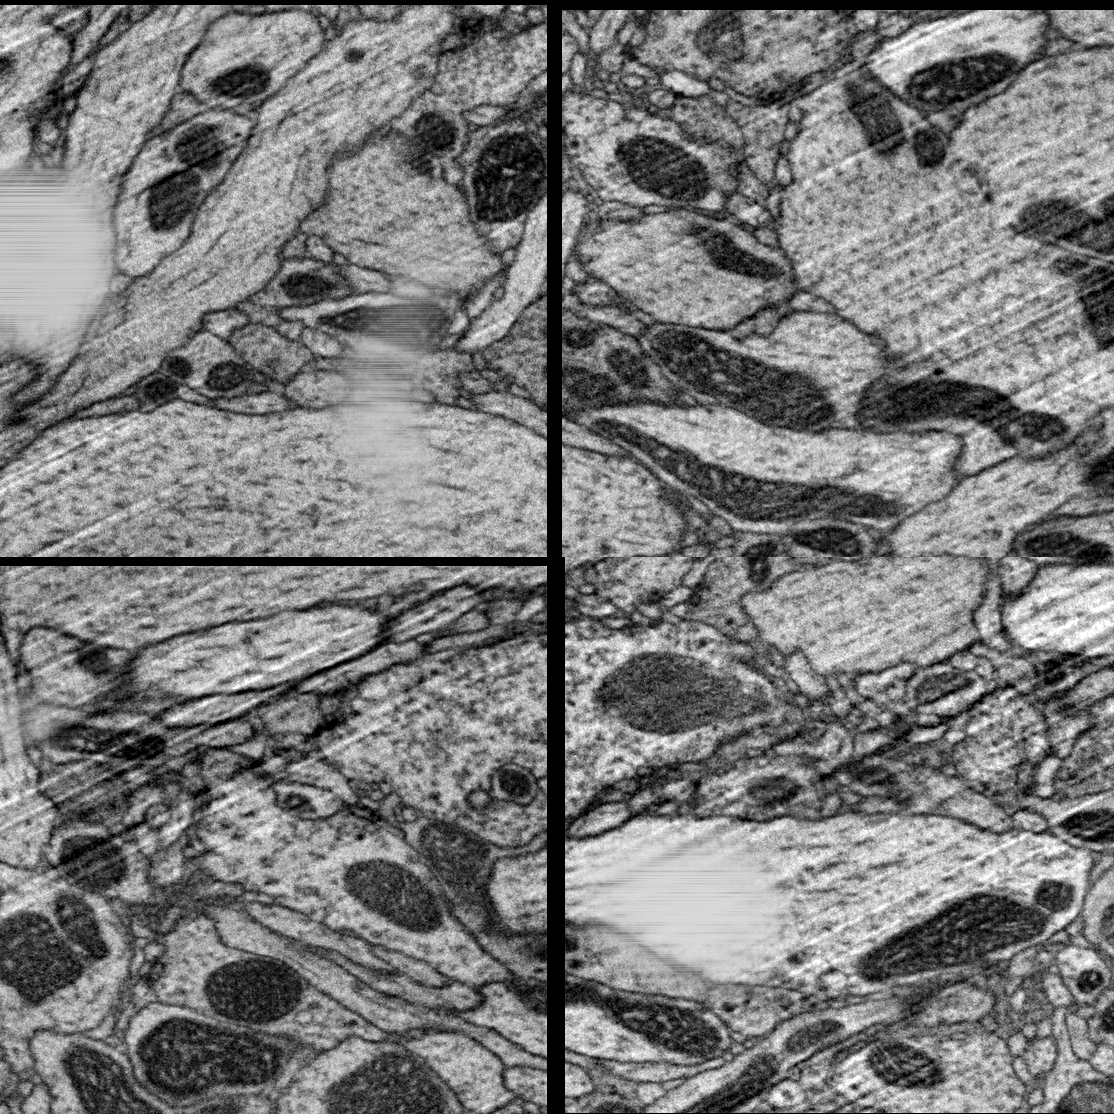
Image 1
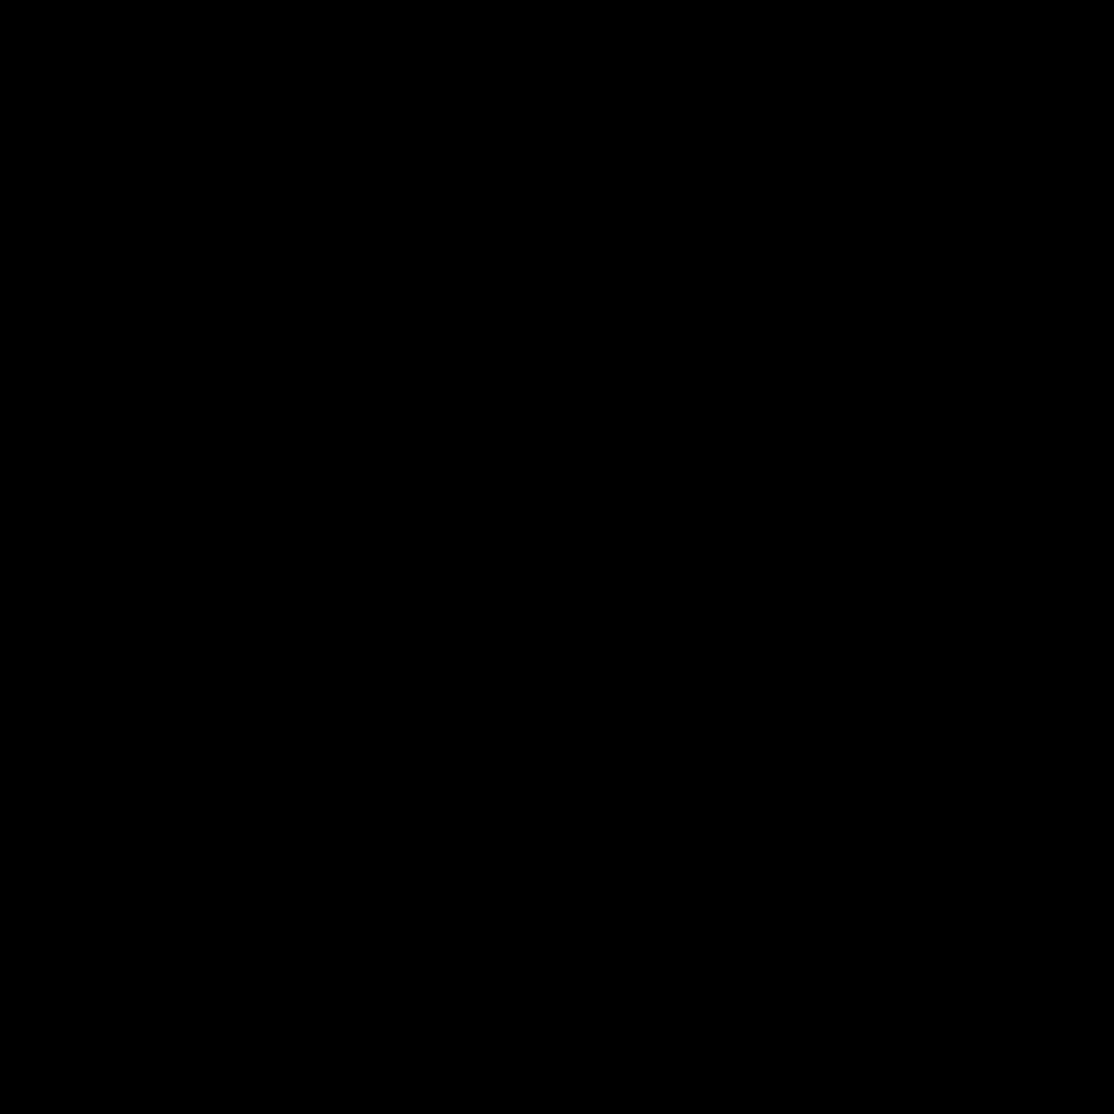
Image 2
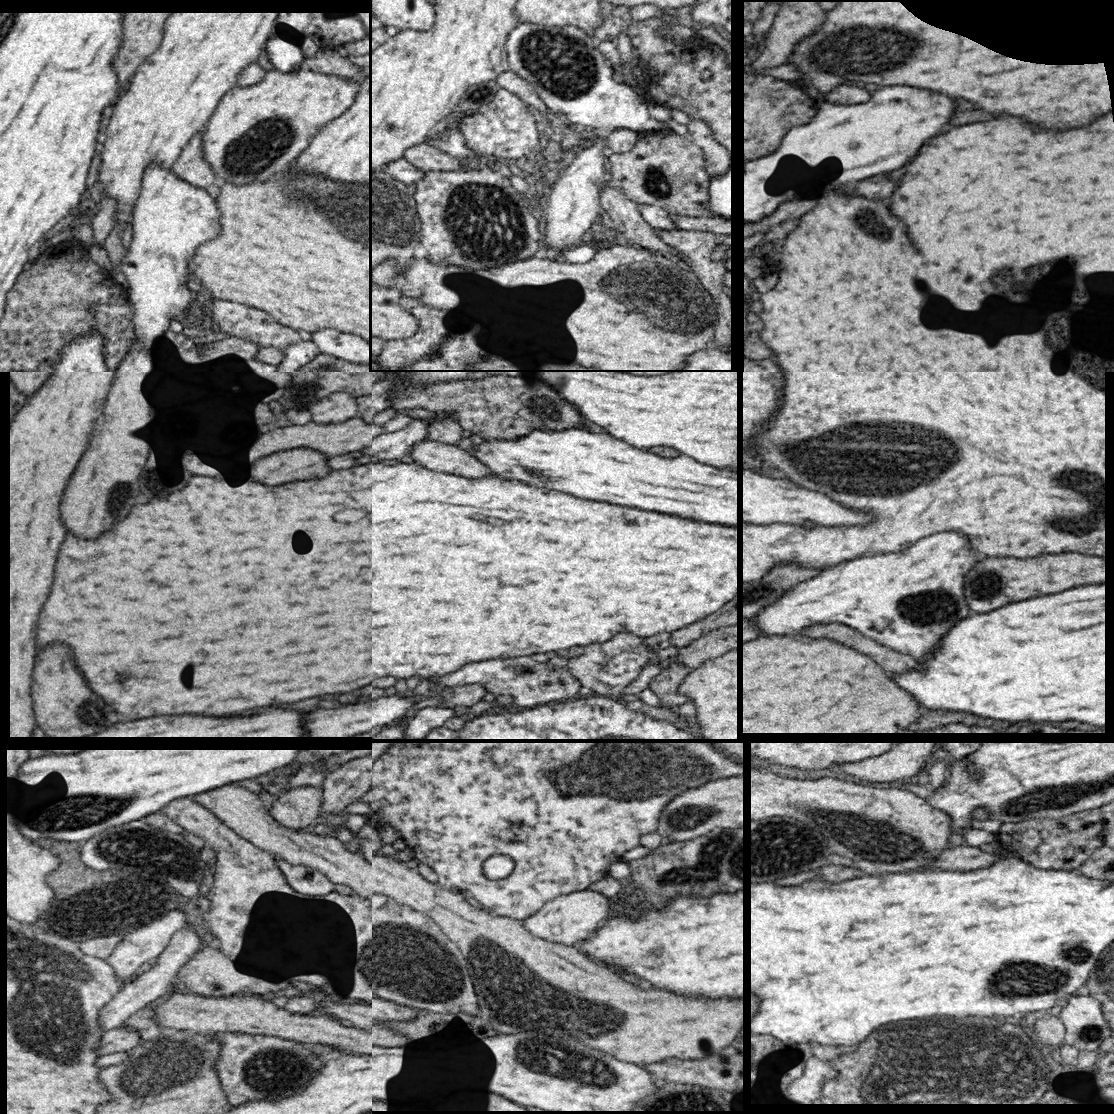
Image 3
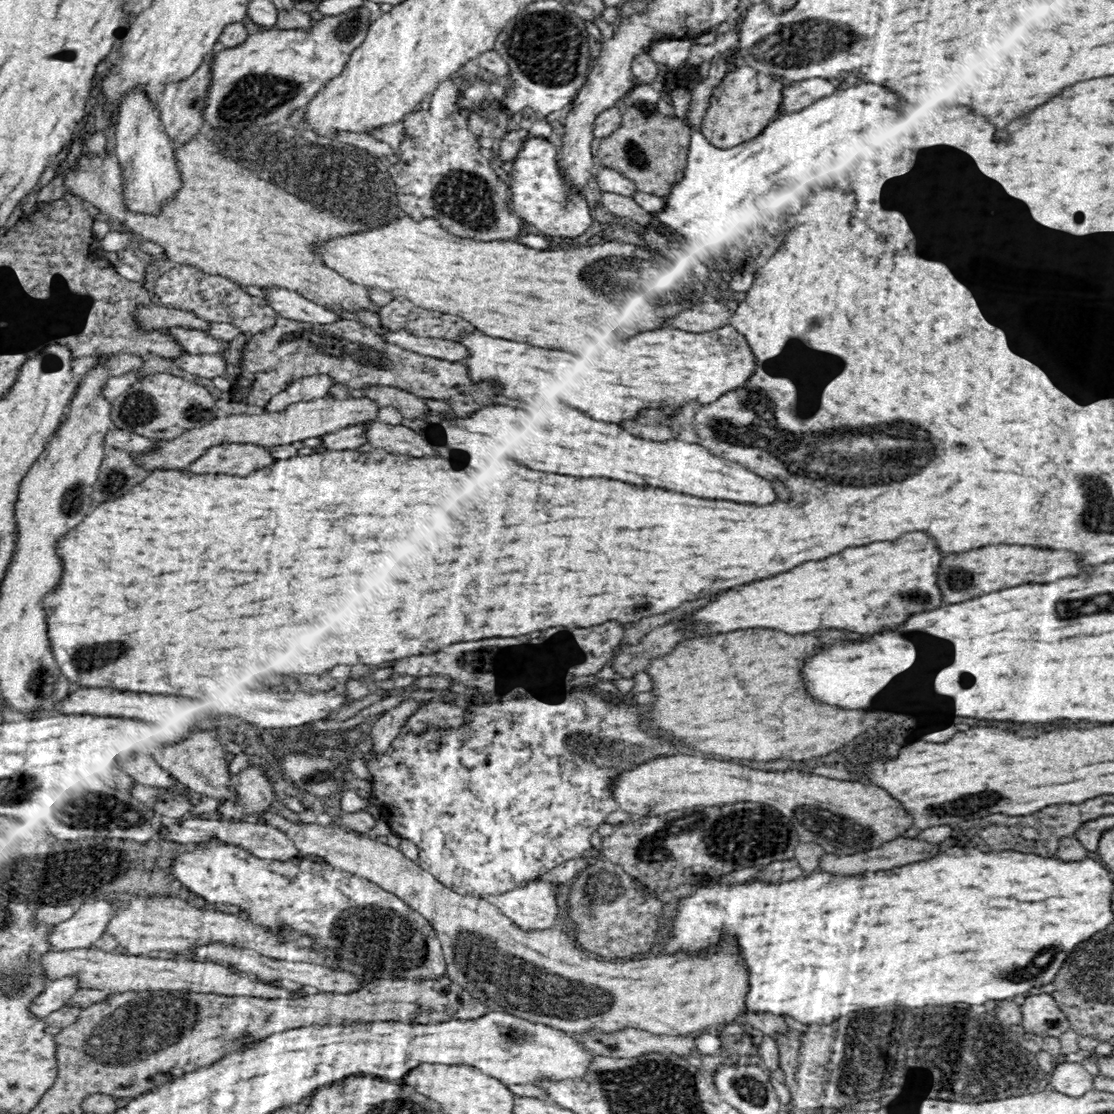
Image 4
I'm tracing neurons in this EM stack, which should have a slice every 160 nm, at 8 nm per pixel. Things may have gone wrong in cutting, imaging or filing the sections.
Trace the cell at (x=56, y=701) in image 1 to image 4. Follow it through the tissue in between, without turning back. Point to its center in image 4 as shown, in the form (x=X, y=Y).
(x=56, y=494)

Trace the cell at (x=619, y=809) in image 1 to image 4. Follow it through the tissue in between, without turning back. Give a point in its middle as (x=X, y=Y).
(x=534, y=906)

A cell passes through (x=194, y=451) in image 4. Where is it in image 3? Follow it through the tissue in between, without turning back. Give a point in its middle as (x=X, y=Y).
(x=332, y=440)

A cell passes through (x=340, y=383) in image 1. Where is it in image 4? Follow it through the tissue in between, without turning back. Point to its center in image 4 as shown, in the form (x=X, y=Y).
(x=242, y=460)

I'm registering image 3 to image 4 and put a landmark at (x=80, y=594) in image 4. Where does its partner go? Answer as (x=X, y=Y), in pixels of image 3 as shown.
(x=117, y=608)

